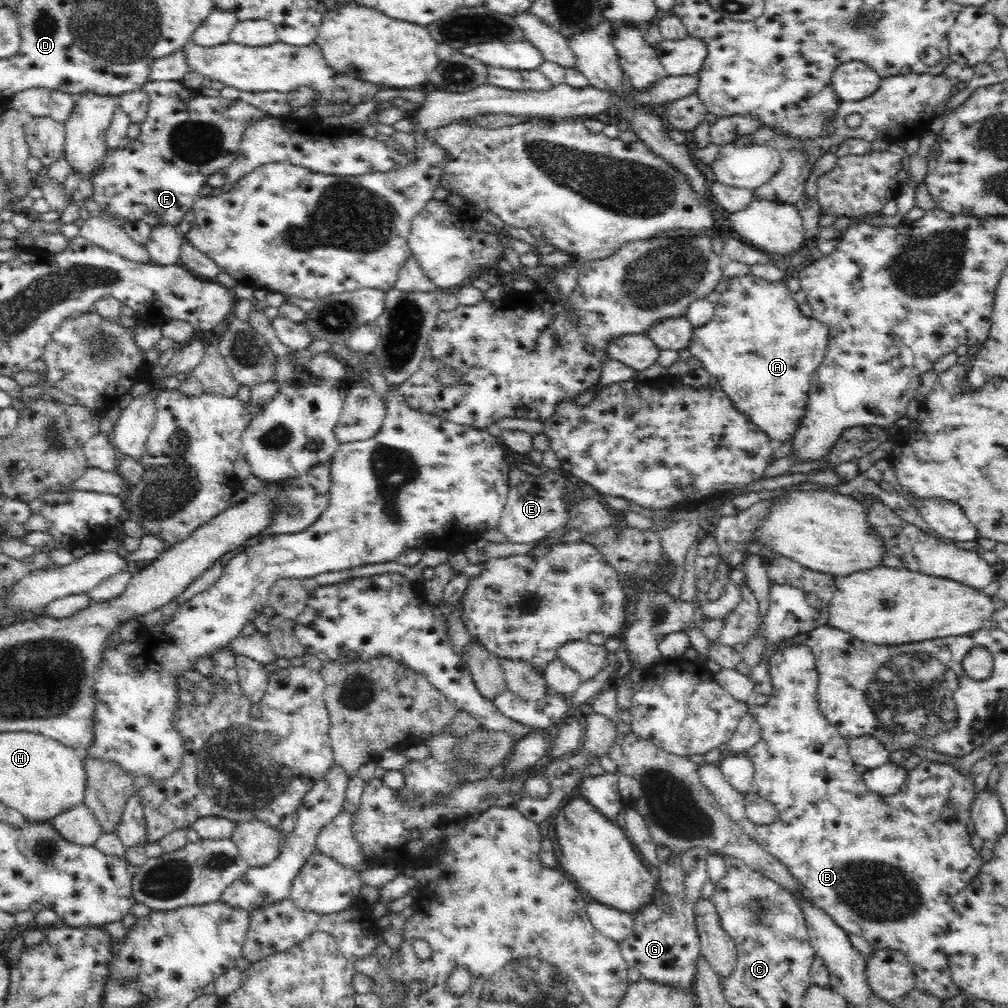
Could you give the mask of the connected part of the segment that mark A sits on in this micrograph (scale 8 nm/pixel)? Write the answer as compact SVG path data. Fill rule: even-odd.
M750 276L734 277L730 283L728 289L721 294L720 299L715 304L715 313L710 322L707 322L702 328L694 329L694 334L690 342L689 351L696 360L700 360L702 368L706 369L706 373L710 377L716 378L719 387L722 392L730 399L732 406L749 420L750 424L758 427L772 442L773 445L779 446L784 442L790 442L798 428L802 426L802 420L806 416L806 404L808 402L808 392L810 392L810 384L815 376L816 369L824 358L826 358L826 352L828 352L829 332L828 327L816 319L816 317L808 317L804 315L798 308L798 303L792 299L792 291L788 289L786 283L783 280L776 282L769 282L764 279Z

